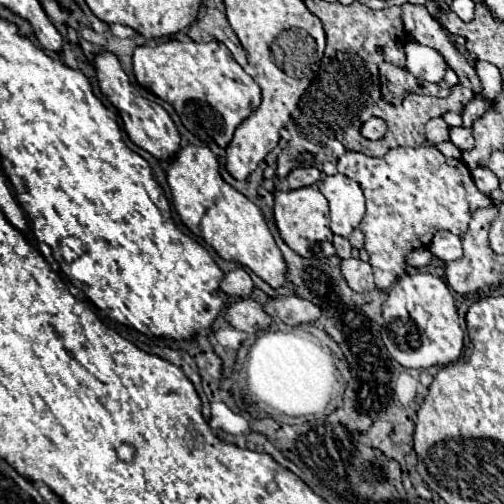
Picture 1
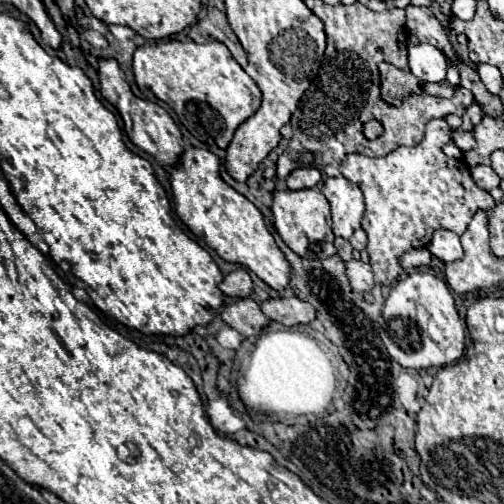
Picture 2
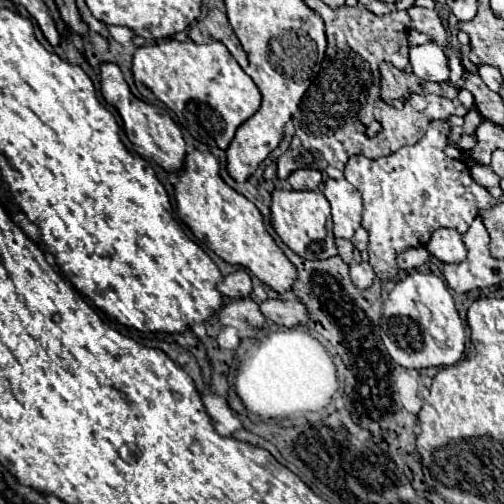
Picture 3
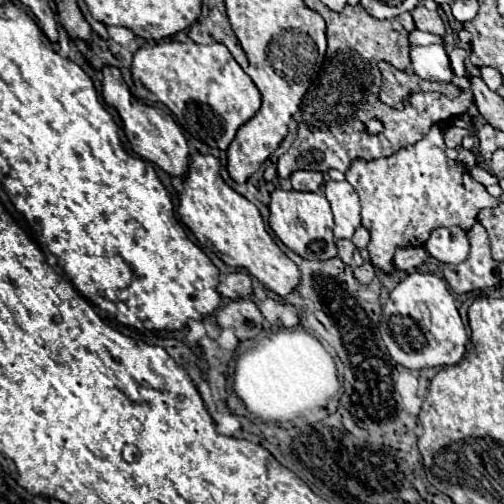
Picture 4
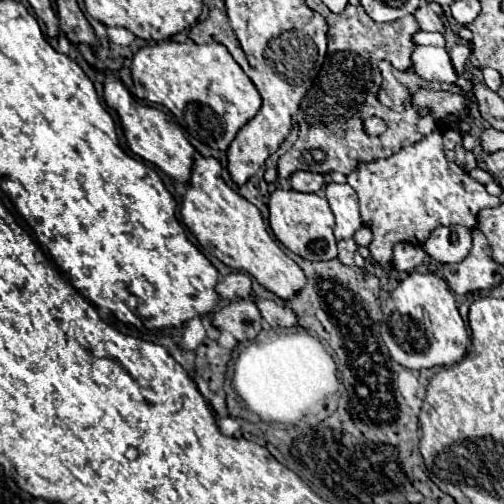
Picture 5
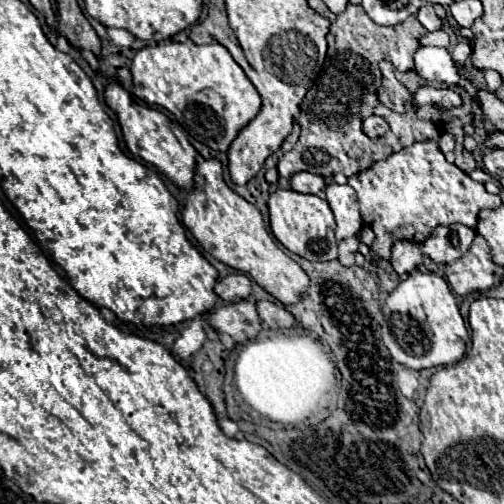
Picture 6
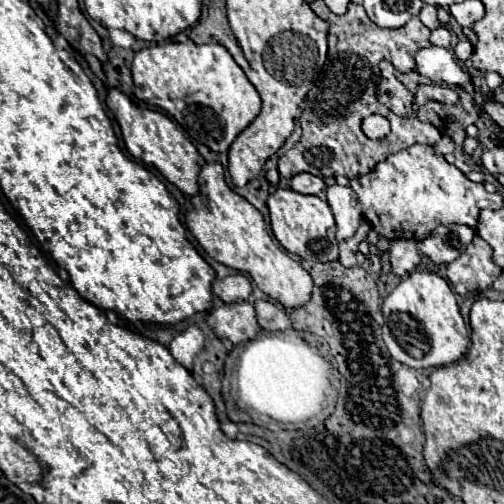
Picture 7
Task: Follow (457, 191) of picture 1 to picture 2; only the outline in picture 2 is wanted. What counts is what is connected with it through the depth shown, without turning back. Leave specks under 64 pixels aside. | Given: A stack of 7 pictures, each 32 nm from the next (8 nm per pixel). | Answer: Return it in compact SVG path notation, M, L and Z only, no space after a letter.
M430 120L424 140L416 146L400 146L382 158L348 154L340 164L340 172L364 194L366 212L362 228L368 234L370 266L380 284L394 282L402 272L400 256L410 248L426 246L434 230L446 228L462 236L478 210L496 206L494 198L476 186L468 164L452 160L442 152L442 146L452 140L450 134L452 128L446 120Z

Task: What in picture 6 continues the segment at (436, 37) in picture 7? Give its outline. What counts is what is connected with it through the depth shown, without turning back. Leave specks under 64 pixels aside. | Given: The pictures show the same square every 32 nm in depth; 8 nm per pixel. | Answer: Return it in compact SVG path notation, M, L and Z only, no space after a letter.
M440 28L440 30L436 30L436 32L426 34L420 42L422 42L422 44L428 44L428 46L444 46L444 48L448 48L450 38L448 38L446 30L442 30L442 28Z

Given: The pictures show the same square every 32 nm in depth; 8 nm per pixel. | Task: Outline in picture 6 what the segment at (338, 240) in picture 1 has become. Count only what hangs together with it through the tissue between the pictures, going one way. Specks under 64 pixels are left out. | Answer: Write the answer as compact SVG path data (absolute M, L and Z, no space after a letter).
M358 234L352 236L352 238L348 238L348 240L338 242L338 250L340 250L338 260L340 260L340 264L344 264L344 266L354 266L356 264L354 262L354 254L358 252L359 244L360 236Z

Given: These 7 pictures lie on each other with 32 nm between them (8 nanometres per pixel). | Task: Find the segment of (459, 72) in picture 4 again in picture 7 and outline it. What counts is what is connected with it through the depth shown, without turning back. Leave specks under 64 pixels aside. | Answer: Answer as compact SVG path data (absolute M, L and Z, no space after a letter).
M462 38L462 40L456 44L454 52L456 52L456 58L458 58L458 60L468 60L468 58L472 56L472 44L470 44L470 40L468 40L468 38Z

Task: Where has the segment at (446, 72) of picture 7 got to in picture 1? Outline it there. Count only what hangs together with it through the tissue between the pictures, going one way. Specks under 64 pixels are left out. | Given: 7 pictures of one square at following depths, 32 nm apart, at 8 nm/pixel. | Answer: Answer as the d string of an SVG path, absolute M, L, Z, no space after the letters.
M408 42L406 44L406 68L418 80L442 82L448 64L438 50L418 44L418 42Z

